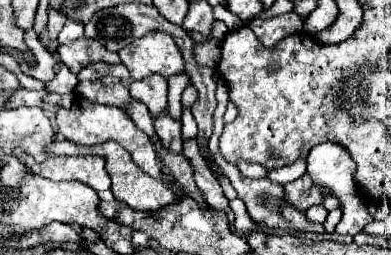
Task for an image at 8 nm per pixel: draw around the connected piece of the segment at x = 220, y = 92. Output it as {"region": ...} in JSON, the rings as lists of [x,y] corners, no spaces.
{"region":[[[218,83],[218,87],[216,87],[216,99],[218,99],[218,107],[216,107],[216,111],[214,111],[214,133],[212,133],[212,137],[210,137],[210,145],[208,145],[208,147],[210,147],[210,153],[212,153],[214,161],[216,161],[216,165],[218,165],[218,167],[224,171],[224,175],[230,179],[230,183],[232,183],[232,187],[236,189],[238,197],[246,203],[248,215],[250,215],[256,223],[260,223],[260,225],[268,225],[268,227],[272,227],[272,229],[294,229],[294,231],[314,231],[314,233],[324,233],[324,227],[322,227],[320,223],[312,223],[312,221],[308,221],[304,211],[298,211],[298,209],[294,209],[292,205],[286,205],[286,197],[284,197],[284,193],[282,193],[282,189],[284,189],[282,185],[272,183],[268,177],[260,177],[260,179],[244,177],[244,175],[238,171],[238,167],[236,167],[234,163],[226,161],[226,159],[220,155],[218,139],[220,139],[222,129],[224,129],[224,121],[222,121],[222,117],[224,117],[226,103],[228,103],[228,87],[226,87],[224,83]]]}

